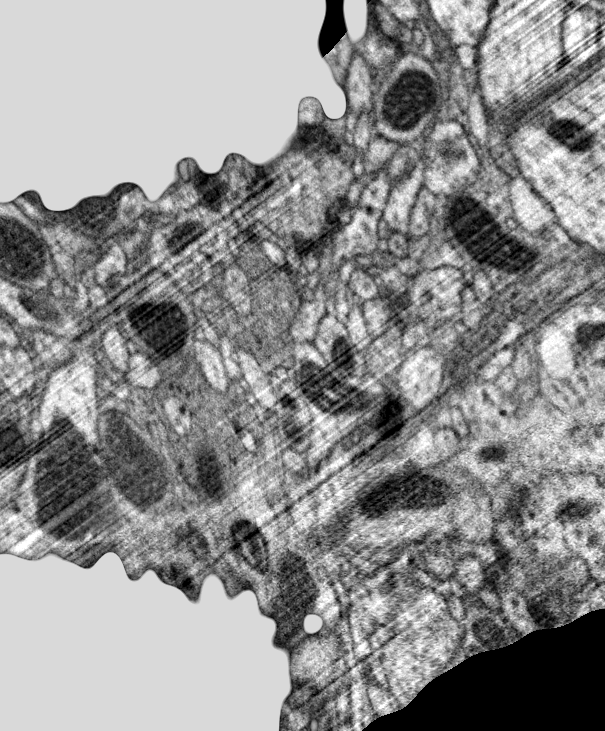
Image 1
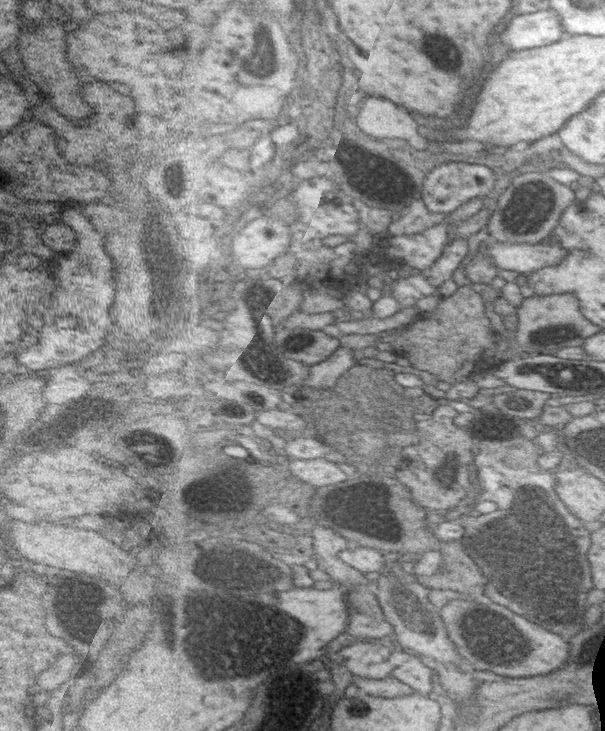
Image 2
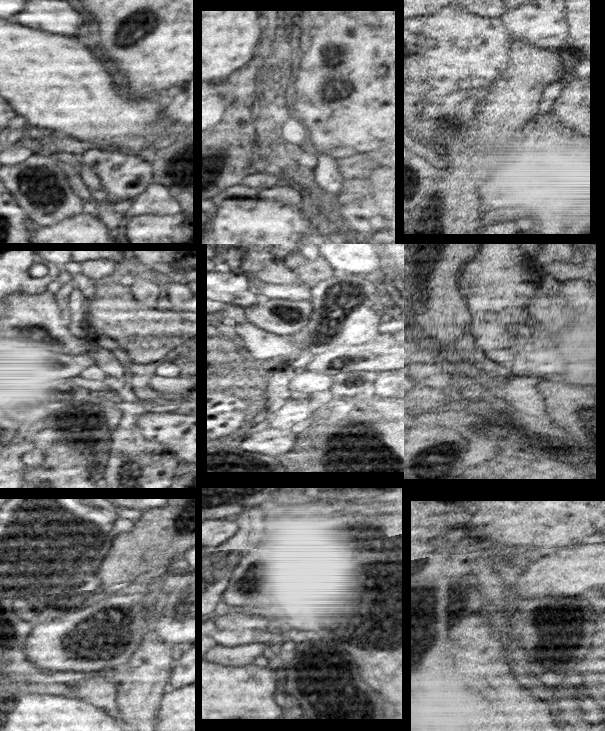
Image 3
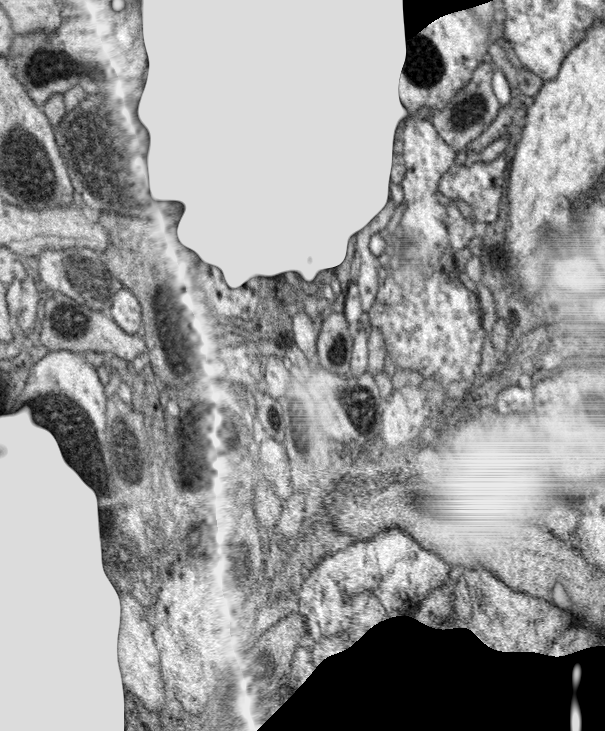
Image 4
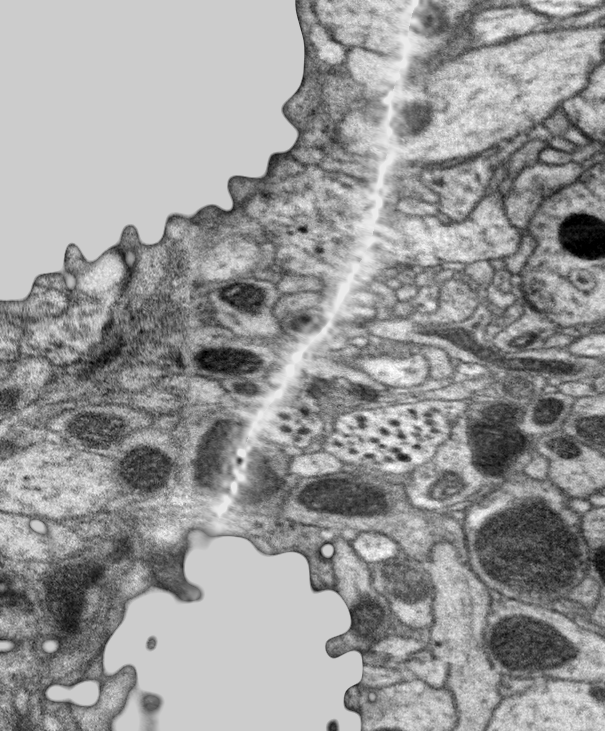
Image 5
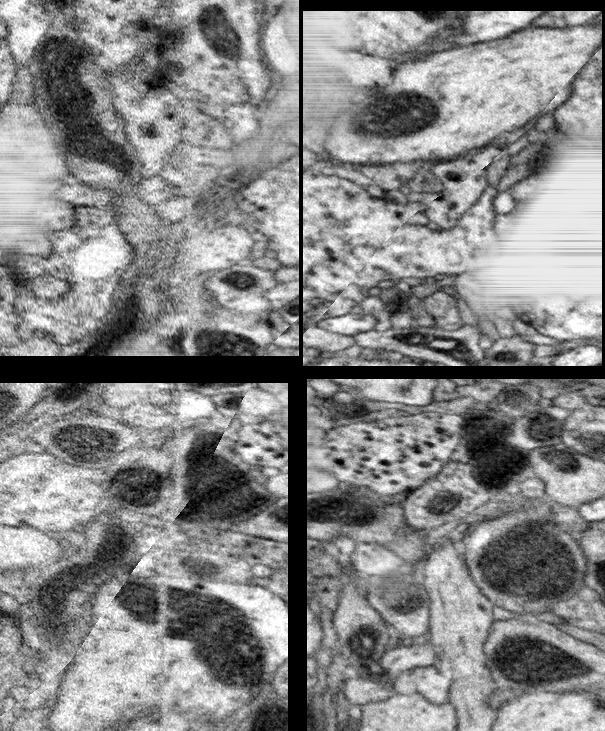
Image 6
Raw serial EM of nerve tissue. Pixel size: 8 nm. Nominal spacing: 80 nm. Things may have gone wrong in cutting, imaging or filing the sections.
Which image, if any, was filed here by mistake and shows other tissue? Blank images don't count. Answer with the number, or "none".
none

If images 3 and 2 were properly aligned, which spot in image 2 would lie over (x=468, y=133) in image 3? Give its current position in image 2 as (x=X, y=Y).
(x=111, y=125)

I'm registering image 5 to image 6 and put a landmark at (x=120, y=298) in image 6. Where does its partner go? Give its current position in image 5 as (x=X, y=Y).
(x=119, y=311)

